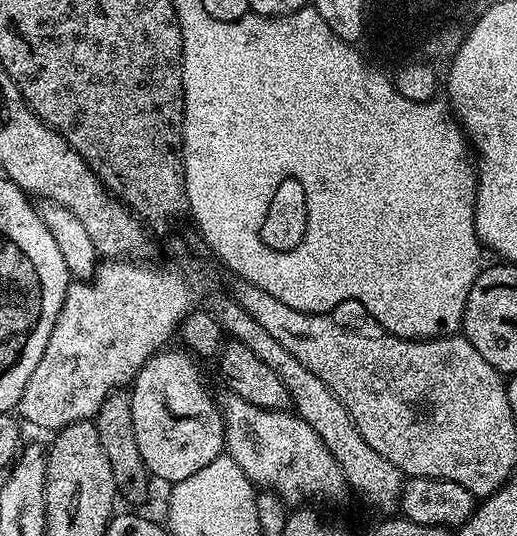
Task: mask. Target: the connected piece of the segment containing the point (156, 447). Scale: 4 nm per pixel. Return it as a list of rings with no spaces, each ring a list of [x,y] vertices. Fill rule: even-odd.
[[[170,349],[153,354],[138,369],[129,391],[140,456],[144,456],[147,471],[165,484],[188,480],[221,456],[226,444],[222,412],[202,379],[199,363],[185,349]]]

